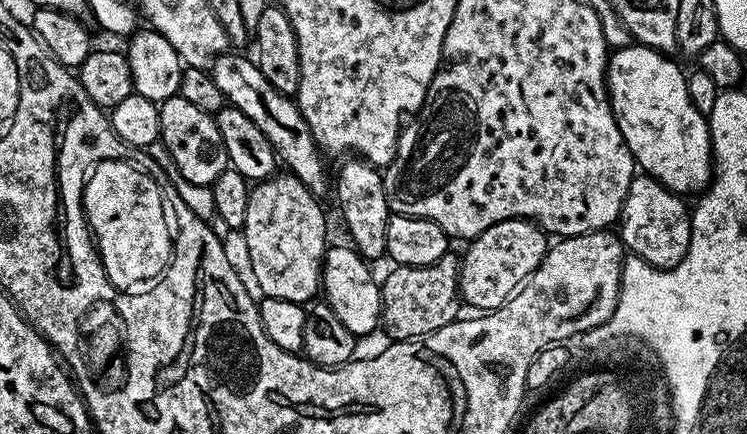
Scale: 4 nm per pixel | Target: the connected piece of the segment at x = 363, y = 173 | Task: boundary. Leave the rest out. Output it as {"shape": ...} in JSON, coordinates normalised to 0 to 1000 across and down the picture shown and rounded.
{"shape":[[[466,364],[459,371],[455,399],[447,406],[447,447],[455,468],[455,498],[466,523],[470,569],[489,599],[502,604],[517,583],[517,521],[522,482],[517,456],[517,429],[510,389],[486,364]]]}

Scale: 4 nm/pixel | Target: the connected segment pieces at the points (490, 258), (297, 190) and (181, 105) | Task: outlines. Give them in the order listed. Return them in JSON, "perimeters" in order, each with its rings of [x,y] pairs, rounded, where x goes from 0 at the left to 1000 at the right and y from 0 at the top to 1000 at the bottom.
{"perimeters":[[[[679,507],[656,521],[625,565],[616,604],[616,687],[639,721],[671,710],[712,638],[736,569],[727,525],[710,507]]],[[[365,401],[356,415],[339,422],[336,426],[332,463],[329,465],[329,502],[327,505],[327,523],[324,541],[327,541],[327,571],[332,578],[332,599],[337,606],[337,636],[343,643],[343,654],[349,664],[349,675],[361,687],[383,687],[383,696],[399,696],[404,703],[411,703],[414,696],[424,689],[426,675],[431,664],[431,638],[434,631],[434,585],[436,578],[436,560],[434,551],[439,544],[439,516],[434,509],[434,488],[428,482],[430,463],[410,438],[410,429],[404,429],[404,419],[399,419],[399,410],[390,401]]],[[[241,219],[229,221],[213,242],[214,323],[225,348],[229,385],[238,389],[249,419],[285,424],[308,380],[297,309],[292,309],[289,270],[285,260],[265,253],[265,244],[249,235]]]]}

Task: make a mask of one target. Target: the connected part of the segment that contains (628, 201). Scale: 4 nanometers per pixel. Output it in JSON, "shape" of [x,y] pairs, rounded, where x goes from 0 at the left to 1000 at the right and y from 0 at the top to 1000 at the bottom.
{"shape":[[[847,406],[827,509],[827,541],[835,555],[837,574],[876,618],[908,613],[921,581],[926,537],[922,472],[916,472],[910,461],[914,459],[906,445],[886,429],[874,406]]]}

